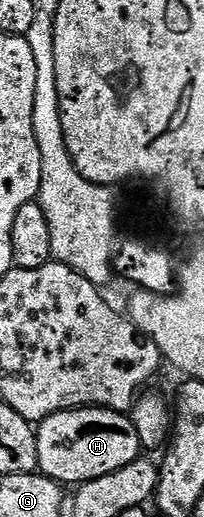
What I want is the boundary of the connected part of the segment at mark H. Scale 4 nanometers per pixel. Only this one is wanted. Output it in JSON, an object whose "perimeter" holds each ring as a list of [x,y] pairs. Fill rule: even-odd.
{"perimeter":[[[83,406],[76,410],[61,410],[37,423],[36,433],[38,470],[59,484],[67,484],[66,482],[81,484],[96,480],[100,476],[108,476],[135,462],[143,449],[133,421],[125,413],[108,410],[105,406]]]}

